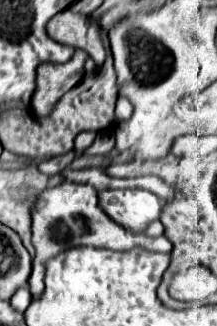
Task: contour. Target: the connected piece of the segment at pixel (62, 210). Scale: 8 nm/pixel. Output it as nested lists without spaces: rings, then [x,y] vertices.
[[[61,183],[53,189],[47,189],[39,195],[33,205],[33,245],[37,249],[33,271],[29,277],[29,289],[33,299],[39,299],[43,293],[43,261],[55,257],[57,253],[69,249],[69,245],[91,245],[91,247],[107,247],[115,251],[129,251],[133,247],[143,247],[149,251],[171,251],[171,241],[167,237],[147,237],[145,233],[133,233],[125,227],[119,227],[103,209],[99,207],[99,197],[91,197],[91,185],[81,183]]]

